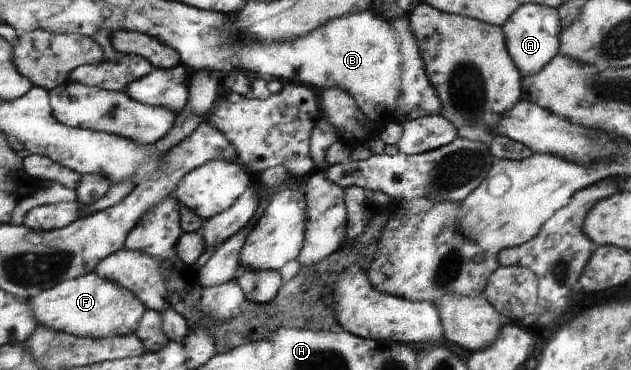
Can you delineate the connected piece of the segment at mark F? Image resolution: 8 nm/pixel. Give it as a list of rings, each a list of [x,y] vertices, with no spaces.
[[[95,271],[81,278],[60,282],[27,300],[36,323],[53,332],[67,333],[77,338],[102,339],[134,334],[147,308],[135,293],[99,276]]]

